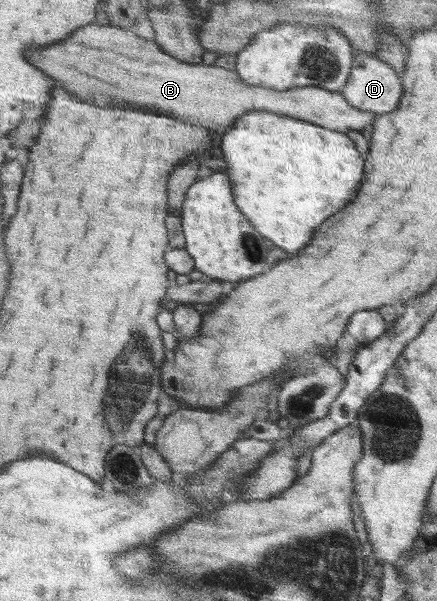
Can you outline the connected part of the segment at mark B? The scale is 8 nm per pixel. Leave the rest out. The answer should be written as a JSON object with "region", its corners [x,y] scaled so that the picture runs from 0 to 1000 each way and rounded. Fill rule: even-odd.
{"region":[[[195,43],[162,58],[162,65],[92,83],[66,83],[59,95],[130,135],[158,138],[158,151],[204,171],[300,171],[341,185],[400,191],[437,208],[506,215],[503,225],[542,201],[538,195],[572,185],[643,188],[789,223],[803,215],[826,220],[854,208],[860,195],[854,186],[805,176],[778,153],[721,143],[634,151],[561,138],[542,120],[510,111],[428,106],[382,88],[359,68],[339,68],[314,58],[307,47]]]}

